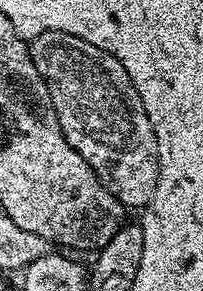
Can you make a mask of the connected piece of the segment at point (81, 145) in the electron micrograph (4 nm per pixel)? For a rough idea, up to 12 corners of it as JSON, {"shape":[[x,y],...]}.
{"shape":[[79,35],[31,40],[58,125],[126,209],[160,180],[142,97]]}

